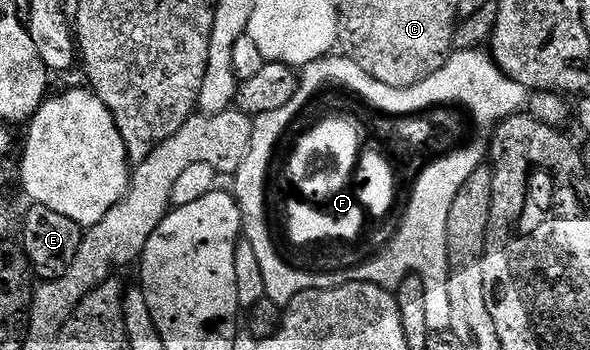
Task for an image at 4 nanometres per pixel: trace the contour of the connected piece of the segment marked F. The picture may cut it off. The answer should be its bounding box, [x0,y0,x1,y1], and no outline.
[234,49,530,332]

